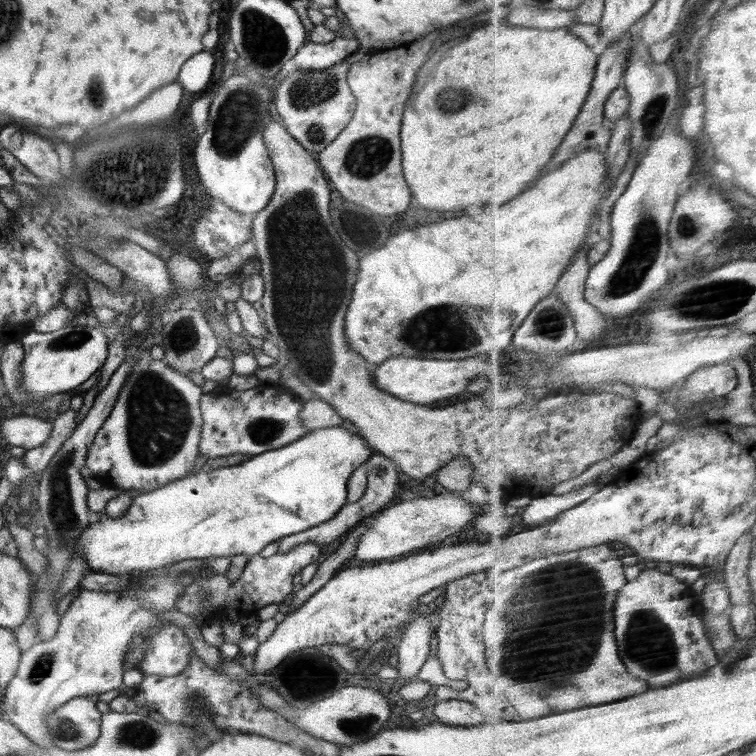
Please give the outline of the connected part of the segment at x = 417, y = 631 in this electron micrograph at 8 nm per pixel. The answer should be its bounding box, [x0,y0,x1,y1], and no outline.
[397,614,435,683]

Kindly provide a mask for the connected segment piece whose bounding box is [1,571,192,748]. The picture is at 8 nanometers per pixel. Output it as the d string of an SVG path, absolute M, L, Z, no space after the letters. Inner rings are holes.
M186 571L176 575L161 575L142 579L139 584L131 582L126 592L100 592L100 590L83 589L75 594L74 599L66 612L60 618L60 624L56 634L46 642L36 642L30 649L25 650L20 657L20 665L14 678L8 682L6 695L1 704L1 709L6 720L12 722L28 740L32 740L38 748L50 748L55 746L50 729L48 729L48 718L54 714L54 710L60 708L74 697L95 698L102 692L110 692L118 688L122 694L130 695L132 689L122 683L122 676L125 672L122 668L124 653L132 637L138 632L148 632L152 625L162 624L160 622L160 611L178 609L176 601L181 595L191 591L178 582L178 577Z

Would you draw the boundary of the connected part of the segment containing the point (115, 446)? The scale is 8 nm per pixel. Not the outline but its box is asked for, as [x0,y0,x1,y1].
[86,342,204,494]

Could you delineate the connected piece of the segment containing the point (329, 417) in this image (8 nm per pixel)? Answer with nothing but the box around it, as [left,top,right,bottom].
[299,398,343,432]

